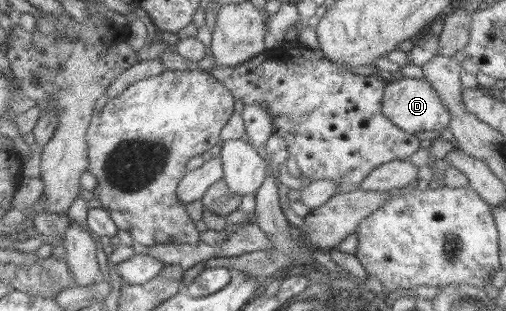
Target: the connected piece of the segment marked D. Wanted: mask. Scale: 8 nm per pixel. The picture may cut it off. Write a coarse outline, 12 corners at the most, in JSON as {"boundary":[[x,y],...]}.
{"boundary":[[425,80],[387,82],[381,113],[413,135],[441,132],[449,110]]}

